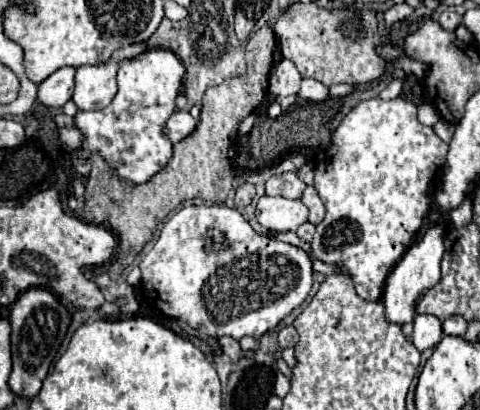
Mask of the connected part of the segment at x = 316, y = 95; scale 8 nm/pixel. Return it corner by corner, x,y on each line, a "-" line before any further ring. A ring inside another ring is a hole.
302,78
302,86
300,86
300,92
298,96
302,100
310,100
310,102
322,102
328,98
328,88
318,82
318,80
312,80
312,78

